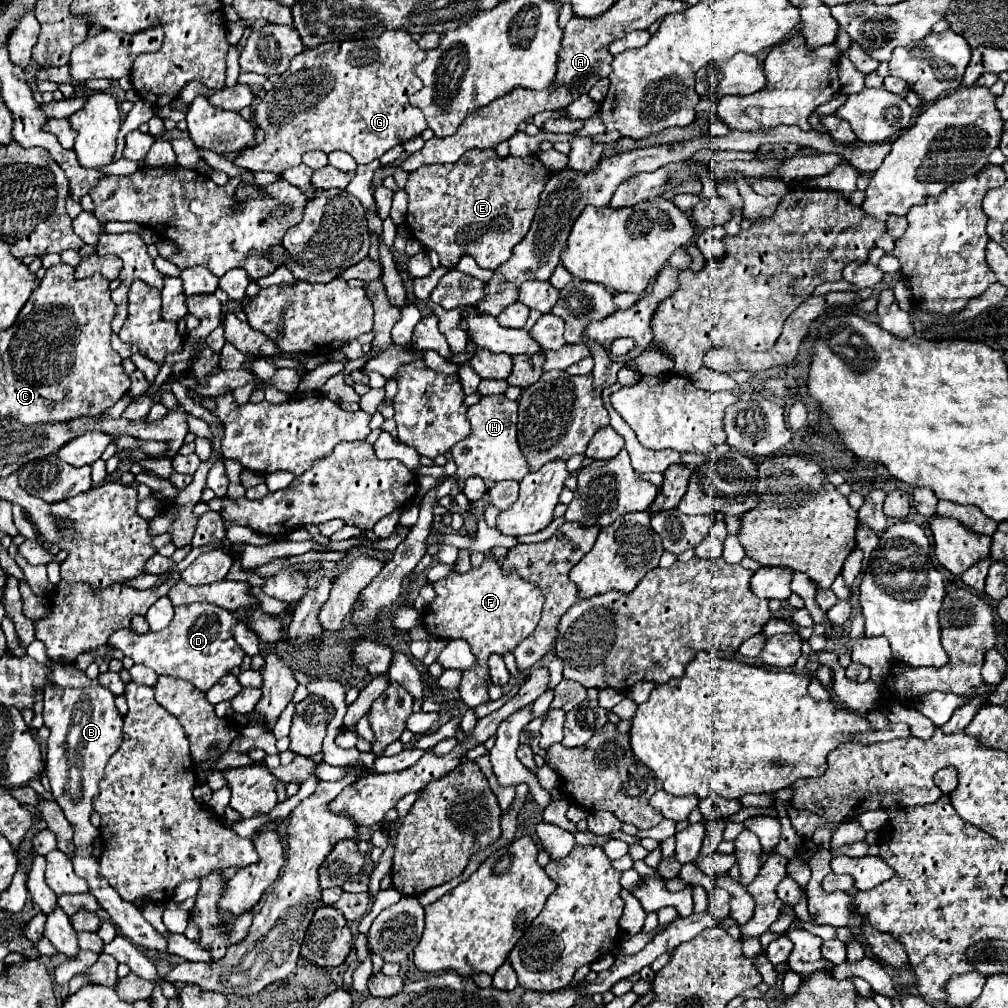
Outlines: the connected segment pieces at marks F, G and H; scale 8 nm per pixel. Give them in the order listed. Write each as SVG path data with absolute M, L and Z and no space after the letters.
M486 556L486 560L478 568L470 568L464 574L452 570L452 574L434 582L432 588L436 592L436 598L422 614L422 626L432 638L462 638L470 644L476 666L462 670L458 692L466 706L476 708L478 704L488 702L490 654L514 652L514 648L534 632L540 620L544 596L534 582L528 582L518 574L504 574L494 556Z
M386 30L376 40L344 40L328 42L318 48L304 50L292 60L288 72L284 72L270 92L254 108L254 122L266 132L262 144L244 150L234 164L250 172L272 172L282 174L284 170L302 164L302 156L308 150L324 150L326 154L334 150L348 152L358 164L368 164L380 158L386 150L396 144L420 136L428 126L424 114L410 106L408 96L422 88L422 80L414 74L414 68L426 58L426 52L406 30Z
M484 396L476 406L470 406L468 420L472 424L472 432L460 444L452 448L452 460L458 466L456 478L448 478L436 488L436 500L450 496L456 488L462 486L466 478L480 476L484 480L500 482L500 480L516 480L520 482L528 472L530 466L520 452L516 440L516 418L518 418L518 402L508 400L506 396Z

